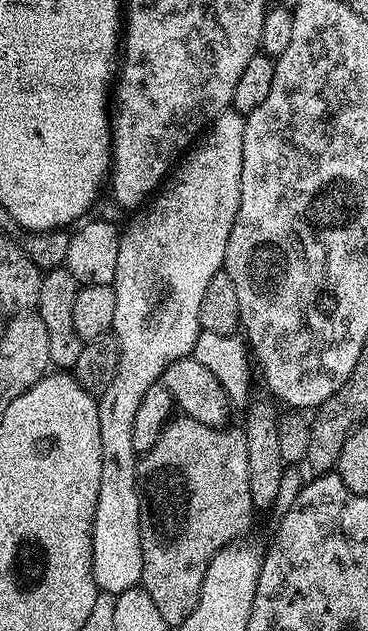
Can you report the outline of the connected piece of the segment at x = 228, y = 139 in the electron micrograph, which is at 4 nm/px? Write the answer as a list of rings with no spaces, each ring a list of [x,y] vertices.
[[[227,109],[216,116],[206,128],[204,134],[189,148],[188,154],[173,168],[168,182],[143,206],[133,212],[134,220],[127,227],[121,228],[120,257],[116,257],[116,277],[112,284],[116,293],[116,317],[112,334],[118,340],[120,349],[120,365],[116,369],[116,377],[112,377],[112,385],[101,392],[98,399],[98,416],[100,417],[100,445],[102,446],[102,472],[100,473],[100,497],[96,501],[96,513],[92,525],[92,577],[96,581],[99,592],[116,596],[121,591],[127,591],[139,586],[142,581],[142,546],[140,545],[140,501],[138,500],[138,482],[134,468],[138,466],[140,453],[132,445],[132,421],[136,421],[136,409],[140,407],[140,401],[144,399],[144,393],[154,383],[161,380],[164,369],[172,365],[172,361],[180,361],[187,358],[193,352],[196,345],[196,337],[199,333],[198,314],[200,313],[200,301],[204,297],[204,289],[208,289],[208,281],[217,271],[223,270],[226,261],[226,246],[228,237],[232,233],[234,218],[240,205],[240,169],[244,157],[244,129],[246,120],[239,111]]]

